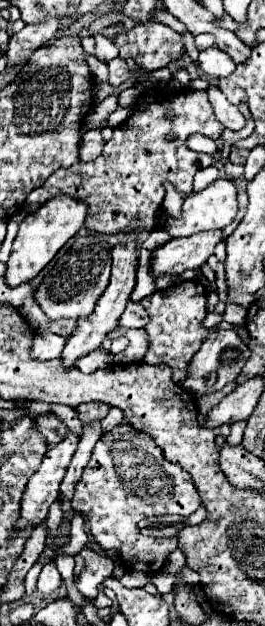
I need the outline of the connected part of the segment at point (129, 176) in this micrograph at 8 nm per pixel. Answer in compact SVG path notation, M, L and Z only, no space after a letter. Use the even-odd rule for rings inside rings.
M160 91L146 111L134 111L114 129L114 137L104 145L104 151L96 161L80 161L68 169L54 171L42 187L28 195L24 208L33 212L58 195L68 195L88 205L86 227L90 231L118 237L132 231L140 235L140 229L150 233L162 223L160 209L166 193L164 183L174 185L182 193L192 193L192 179L196 171L214 163L214 157L186 147L188 135L200 133L210 139L220 139L222 131L224 127L216 121L206 91L182 91L174 95ZM168 113L172 113L172 119L166 117ZM168 133L174 133L176 139L166 141Z

